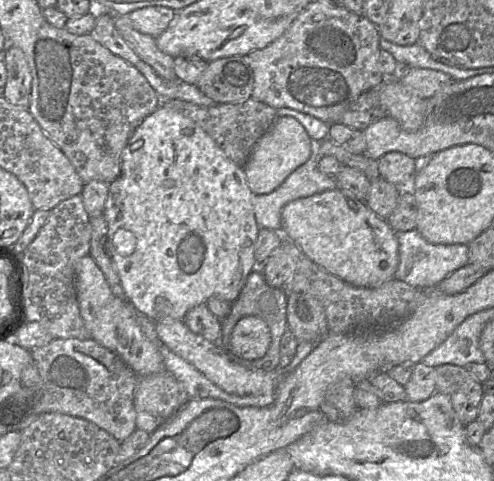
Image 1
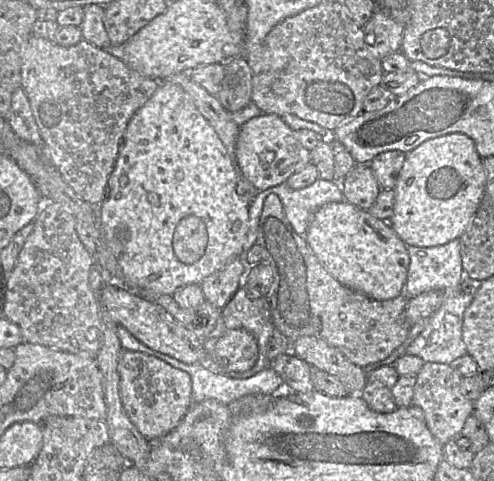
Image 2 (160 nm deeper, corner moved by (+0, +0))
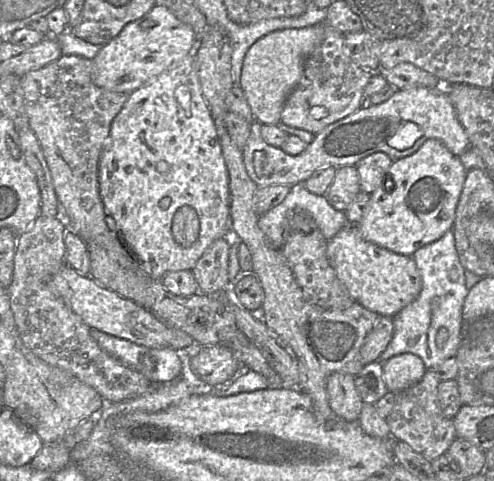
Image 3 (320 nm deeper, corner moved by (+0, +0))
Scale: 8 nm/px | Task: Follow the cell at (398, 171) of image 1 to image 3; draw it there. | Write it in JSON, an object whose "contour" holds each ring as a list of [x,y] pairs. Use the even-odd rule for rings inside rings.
{"contour":[[[376,152],[361,159],[355,166],[360,178],[360,189],[374,192],[385,180],[394,160],[384,152]]]}

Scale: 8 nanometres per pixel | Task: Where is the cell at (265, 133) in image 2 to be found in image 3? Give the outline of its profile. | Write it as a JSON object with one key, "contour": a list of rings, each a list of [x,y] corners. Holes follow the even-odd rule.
{"contour":[[[410,88],[398,90],[387,101],[378,104],[367,104],[359,110],[328,126],[314,135],[306,149],[297,155],[285,153],[280,147],[267,144],[260,136],[258,122],[251,124],[250,135],[242,149],[244,166],[249,177],[258,187],[273,184],[297,185],[302,184],[321,166],[355,166],[361,159],[376,152],[384,152],[393,160],[413,154],[428,139],[441,141],[446,148],[456,156],[470,148],[468,136],[458,120],[455,108],[446,94],[446,90],[429,88]]]}

